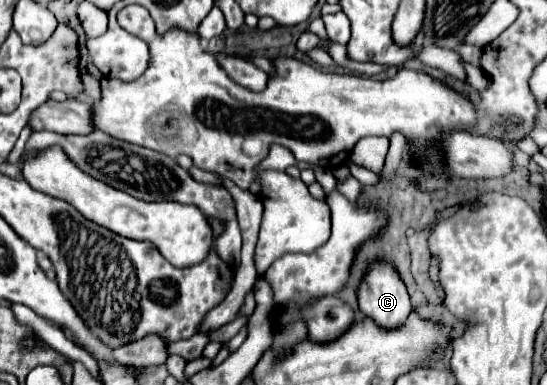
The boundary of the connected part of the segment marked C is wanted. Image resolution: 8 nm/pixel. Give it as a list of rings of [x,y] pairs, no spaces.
[[[374,261],[358,287],[360,311],[380,327],[400,327],[412,311],[406,285],[390,261]]]

